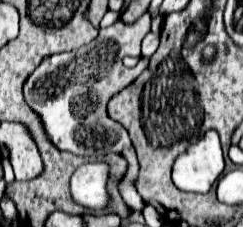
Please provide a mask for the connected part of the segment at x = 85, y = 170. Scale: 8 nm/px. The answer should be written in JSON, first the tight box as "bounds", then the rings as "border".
{"bounds":[70,161,112,211],"border":[[[94,161],[80,165],[70,181],[72,199],[90,211],[106,209],[112,201],[108,193],[108,179],[110,179],[108,163]]]}

